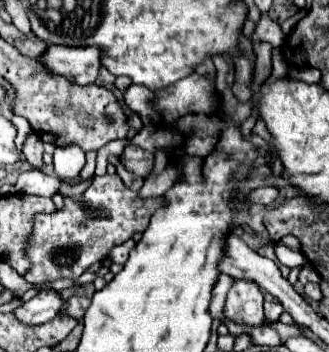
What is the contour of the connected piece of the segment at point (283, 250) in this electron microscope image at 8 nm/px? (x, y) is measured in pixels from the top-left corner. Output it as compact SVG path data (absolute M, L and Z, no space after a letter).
M282 242L275 244L275 254L278 260L290 269L298 266L304 267L308 264L306 257L304 257L304 254L300 250L294 251Z

